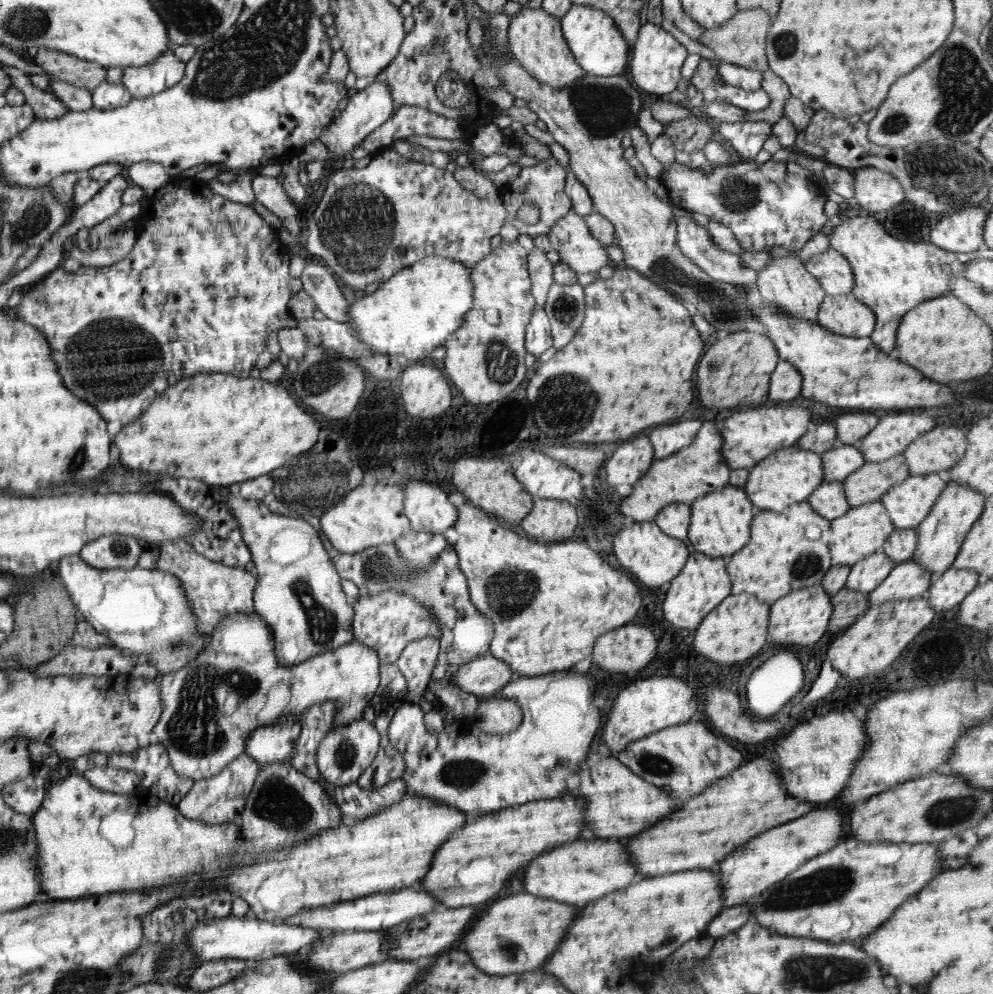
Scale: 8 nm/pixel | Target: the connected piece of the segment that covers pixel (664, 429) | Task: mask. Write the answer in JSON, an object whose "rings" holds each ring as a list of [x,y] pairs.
{"rings":[[[684,419],[678,424],[660,426],[650,432],[650,442],[656,459],[666,458],[689,447],[697,436],[702,424],[700,420]]]}

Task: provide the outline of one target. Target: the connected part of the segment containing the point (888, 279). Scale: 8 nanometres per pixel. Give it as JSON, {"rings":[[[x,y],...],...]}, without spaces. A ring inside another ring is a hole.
{"rings":[[[870,216],[845,219],[841,224],[834,226],[832,233],[829,234],[829,239],[830,248],[837,250],[848,259],[854,275],[854,286],[851,293],[874,312],[875,327],[869,337],[886,353],[896,348],[896,329],[904,314],[921,302],[947,294],[951,278],[956,275],[964,277],[966,262],[974,258],[974,254],[954,254],[954,252],[942,250],[929,241],[912,242],[908,238],[890,236],[890,233],[882,228],[882,224],[878,224]]]}

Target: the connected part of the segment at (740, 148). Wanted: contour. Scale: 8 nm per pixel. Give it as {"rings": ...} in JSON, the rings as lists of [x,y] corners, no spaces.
{"rings":[[[742,122],[742,123],[719,123],[714,126],[716,134],[735,153],[738,160],[753,160],[764,148],[765,140],[772,135],[770,123]]]}

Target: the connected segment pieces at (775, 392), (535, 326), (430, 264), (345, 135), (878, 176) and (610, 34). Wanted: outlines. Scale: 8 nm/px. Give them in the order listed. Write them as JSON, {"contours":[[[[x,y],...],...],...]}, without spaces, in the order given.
{"contours":[[[[787,360],[778,361],[769,384],[770,403],[792,402],[801,394],[802,375]]],[[[536,304],[525,330],[525,349],[535,357],[553,346],[551,324],[543,305]]],[[[426,256],[399,270],[373,293],[358,298],[349,304],[347,316],[349,326],[359,340],[367,344],[373,352],[388,356],[400,354],[408,360],[428,360],[430,353],[442,346],[446,339],[462,326],[464,315],[472,308],[474,287],[471,283],[471,269],[461,262],[445,256]]],[[[371,81],[363,91],[357,92],[347,98],[341,107],[341,114],[327,126],[326,130],[318,137],[322,144],[326,145],[328,156],[331,158],[323,164],[324,171],[331,168],[331,164],[345,156],[347,152],[352,153],[355,147],[374,132],[381,124],[384,124],[394,112],[394,101],[389,91],[387,82]]],[[[860,167],[852,171],[854,198],[866,211],[884,212],[902,204],[905,198],[901,182],[886,171],[874,167]]],[[[573,5],[560,19],[560,22],[561,31],[569,51],[574,55],[576,63],[588,75],[608,77],[624,73],[632,46],[628,44],[628,41],[619,31],[617,23],[603,10],[585,5]]]]}

